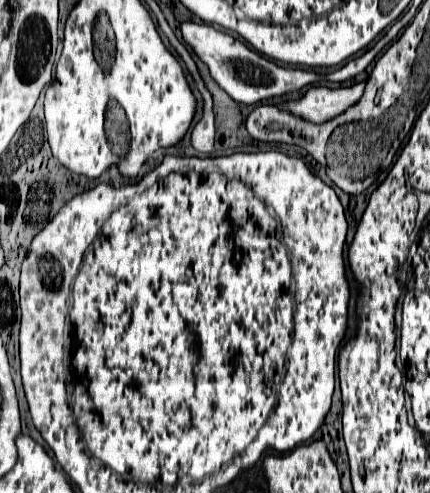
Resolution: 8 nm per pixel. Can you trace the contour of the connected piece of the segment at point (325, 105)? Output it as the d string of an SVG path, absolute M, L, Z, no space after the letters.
M357 83L353 87L341 87L341 89L327 89L322 86L312 86L309 91L291 103L281 103L279 107L289 107L295 115L301 115L303 119L309 119L311 123L323 123L325 119L331 119L333 115L339 115L357 99L361 97L365 83Z

